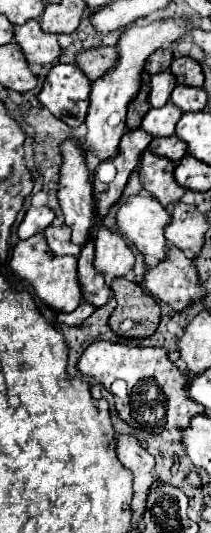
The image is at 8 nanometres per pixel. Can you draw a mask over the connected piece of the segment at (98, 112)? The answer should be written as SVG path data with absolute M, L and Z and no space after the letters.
M178 17L174 21L154 21L146 27L128 27L120 39L118 39L118 59L112 69L108 69L98 81L92 83L90 91L90 107L86 115L86 149L92 151L98 159L110 159L118 151L120 137L126 133L126 109L128 103L136 97L140 89L140 71L144 67L144 61L148 55L152 55L156 49L170 45L172 41L180 39L184 35L184 17Z

